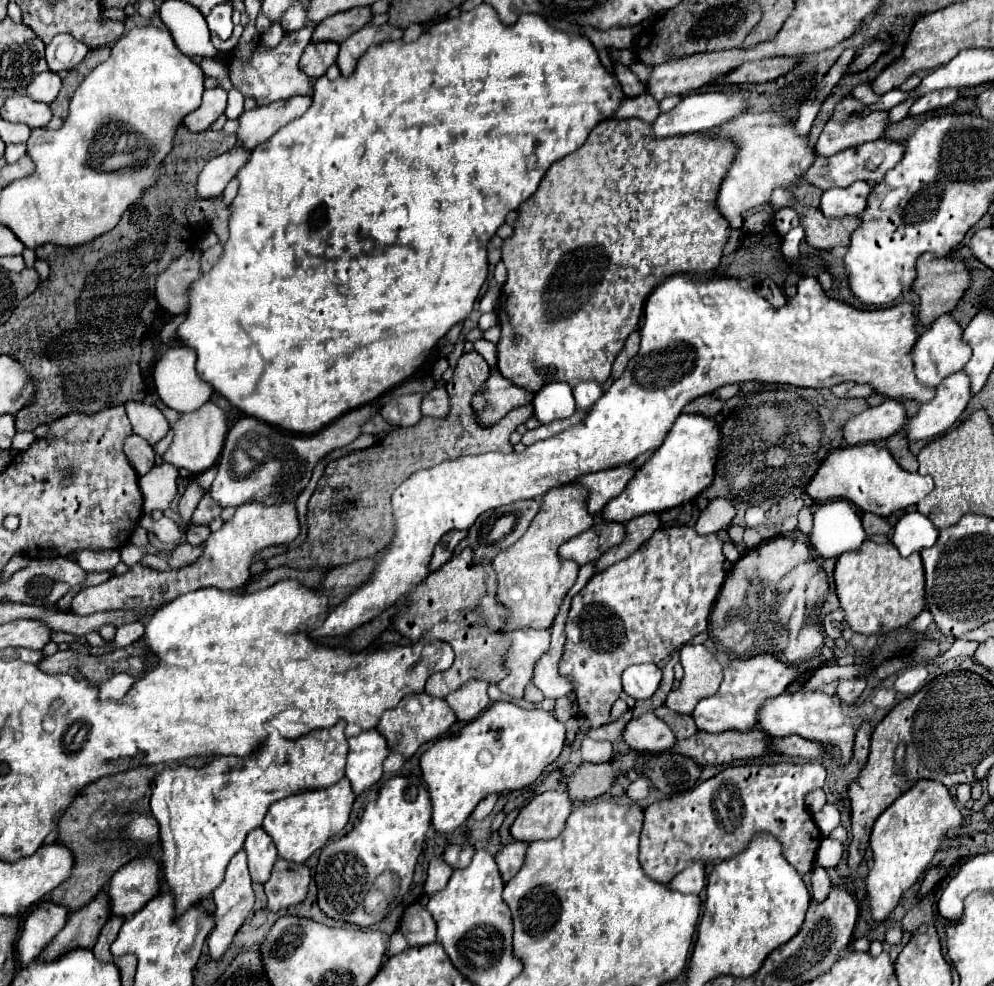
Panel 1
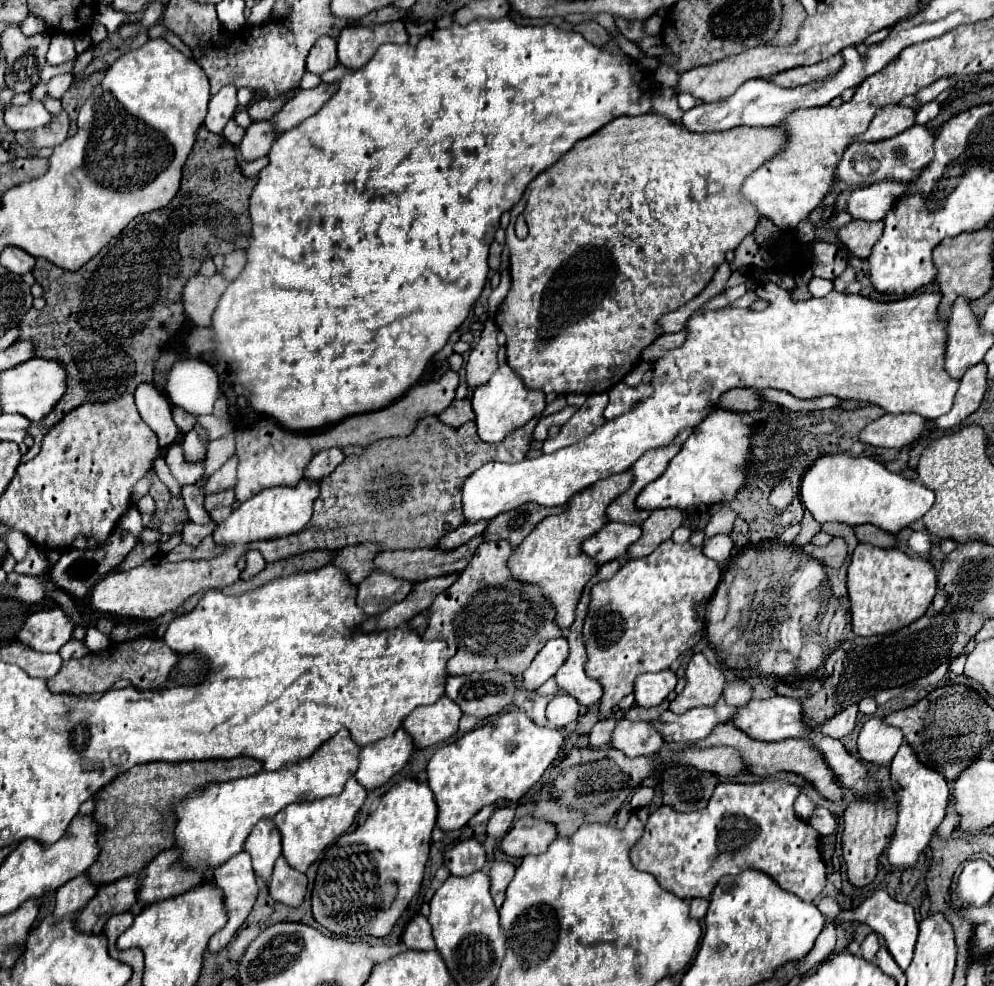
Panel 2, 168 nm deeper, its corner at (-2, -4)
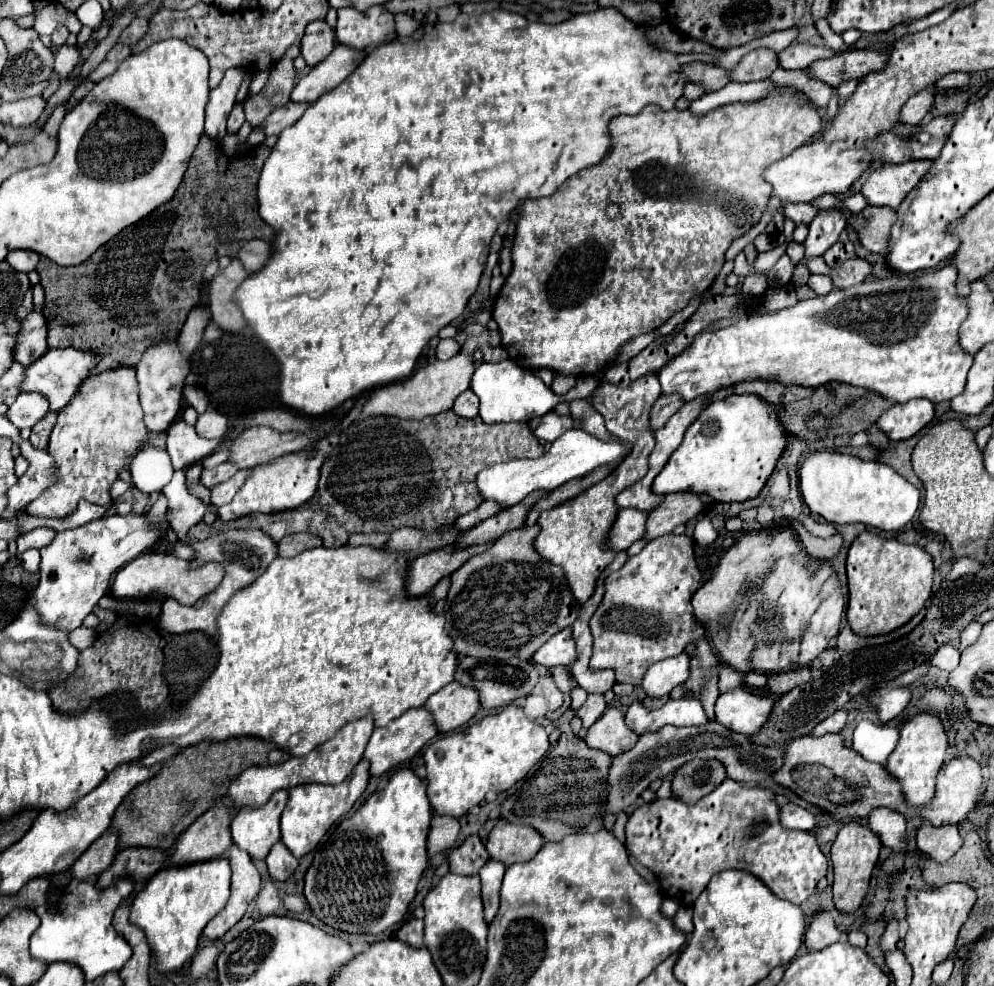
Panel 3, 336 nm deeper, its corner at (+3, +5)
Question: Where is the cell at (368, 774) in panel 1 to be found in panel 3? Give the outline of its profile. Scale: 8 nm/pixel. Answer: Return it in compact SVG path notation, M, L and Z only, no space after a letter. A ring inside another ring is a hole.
M425 707L419 709L411 709L405 711L405 715L401 715L399 719L395 719L393 723L389 723L387 727L379 727L373 731L367 749L363 753L363 759L369 761L369 773L371 777L381 777L383 773L387 773L389 769L393 769L395 765L409 761L429 739L433 739L437 735L433 717L429 715L429 711Z

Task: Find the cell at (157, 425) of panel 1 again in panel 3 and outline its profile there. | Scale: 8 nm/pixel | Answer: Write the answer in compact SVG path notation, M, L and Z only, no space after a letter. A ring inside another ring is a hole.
M175 341L159 343L143 355L143 359L137 363L135 371L137 371L137 381L139 381L139 399L141 399L141 407L145 413L145 425L153 433L163 433L179 415L181 389L183 389L185 377L189 373L189 363L179 353Z

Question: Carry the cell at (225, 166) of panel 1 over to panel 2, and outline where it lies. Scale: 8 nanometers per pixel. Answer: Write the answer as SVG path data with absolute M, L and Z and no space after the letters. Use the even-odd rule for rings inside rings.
M254 122L240 144L240 154L244 160L256 160L270 152L272 144L276 142L278 132L270 122Z

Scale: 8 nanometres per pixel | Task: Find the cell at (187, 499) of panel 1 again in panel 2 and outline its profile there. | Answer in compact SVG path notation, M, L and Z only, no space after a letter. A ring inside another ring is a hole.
M232 456L222 468L218 468L206 482L204 490L206 494L212 494L212 492L220 492L224 488L234 488L236 486L236 468L238 468L238 456Z

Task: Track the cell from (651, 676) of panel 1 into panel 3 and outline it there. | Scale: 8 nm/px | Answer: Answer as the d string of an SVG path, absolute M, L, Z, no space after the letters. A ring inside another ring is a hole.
M681 653L653 663L641 681L647 697L663 697L689 677L689 655Z

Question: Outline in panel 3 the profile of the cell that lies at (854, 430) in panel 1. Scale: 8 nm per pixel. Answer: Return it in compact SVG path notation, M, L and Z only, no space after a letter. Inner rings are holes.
M927 399L907 401L903 405L897 403L879 417L877 427L891 441L901 441L917 435L933 419L933 413L935 409Z

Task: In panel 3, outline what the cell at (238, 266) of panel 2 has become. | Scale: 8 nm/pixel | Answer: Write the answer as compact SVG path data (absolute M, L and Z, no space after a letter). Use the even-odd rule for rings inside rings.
M253 239L241 247L241 251L239 251L239 255L235 255L235 259L241 261L249 273L255 273L267 263L269 255L271 255L271 243Z

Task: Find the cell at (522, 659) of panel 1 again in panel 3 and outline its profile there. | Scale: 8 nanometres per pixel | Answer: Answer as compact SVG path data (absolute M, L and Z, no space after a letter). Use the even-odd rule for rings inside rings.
M563 629L555 633L531 659L543 667L557 667L557 665L571 665L575 661L575 641L571 639L571 629Z

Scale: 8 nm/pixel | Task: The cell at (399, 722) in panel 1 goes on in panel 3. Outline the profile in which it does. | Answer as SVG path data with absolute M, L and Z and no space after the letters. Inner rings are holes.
M451 681L447 687L431 695L425 703L427 711L433 715L439 733L447 733L467 723L479 711L479 697L471 687Z

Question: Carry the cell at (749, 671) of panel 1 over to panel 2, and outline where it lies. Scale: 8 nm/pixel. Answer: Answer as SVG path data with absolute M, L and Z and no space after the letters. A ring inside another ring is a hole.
M724 698L712 708L692 708L684 714L664 712L660 718L652 720L652 726L662 734L664 742L698 742L706 738L712 728L720 722L730 722L736 714L734 706L728 706Z

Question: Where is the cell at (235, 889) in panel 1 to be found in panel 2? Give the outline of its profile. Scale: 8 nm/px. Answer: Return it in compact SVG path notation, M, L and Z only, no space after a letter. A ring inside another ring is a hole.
M240 852L232 856L228 862L224 862L222 866L218 866L214 870L214 880L224 890L230 918L226 926L210 938L210 944L208 944L210 952L222 950L234 938L236 930L248 918L258 898L258 884L256 884L256 876L254 876L252 860L248 852Z

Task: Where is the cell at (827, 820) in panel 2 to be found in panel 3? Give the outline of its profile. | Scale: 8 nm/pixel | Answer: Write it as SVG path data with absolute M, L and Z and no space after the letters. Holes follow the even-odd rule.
M783 805L781 807L781 823L785 827L791 827L791 829L803 829L803 831L813 831L815 829L815 815L805 809L805 807L799 807L799 805Z

